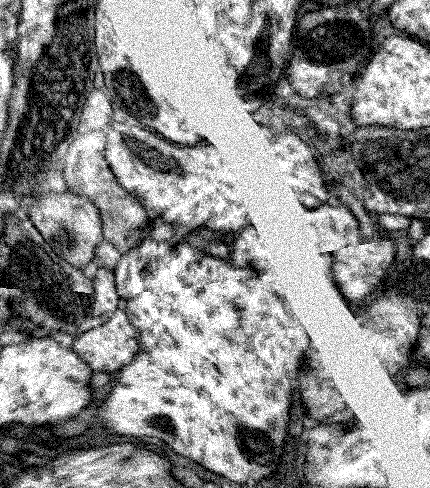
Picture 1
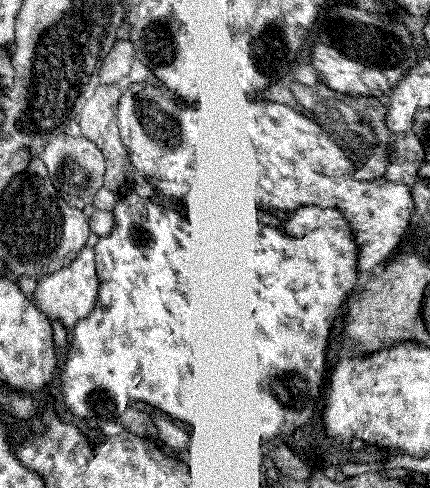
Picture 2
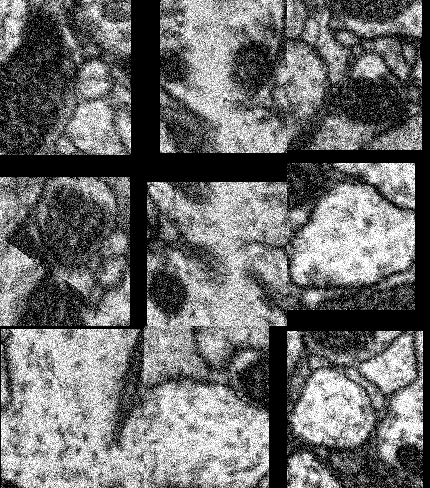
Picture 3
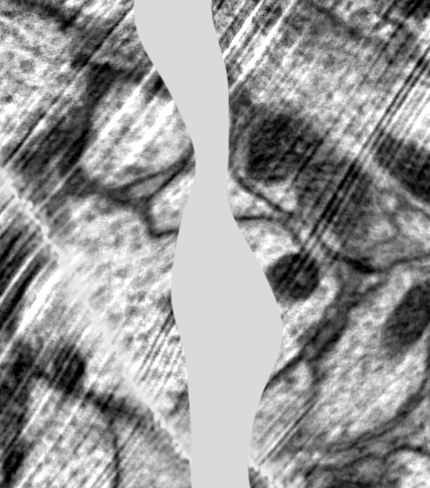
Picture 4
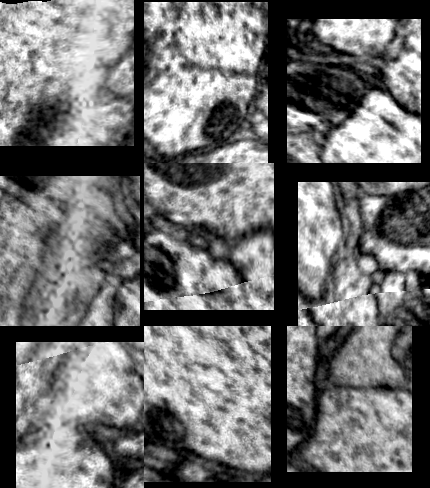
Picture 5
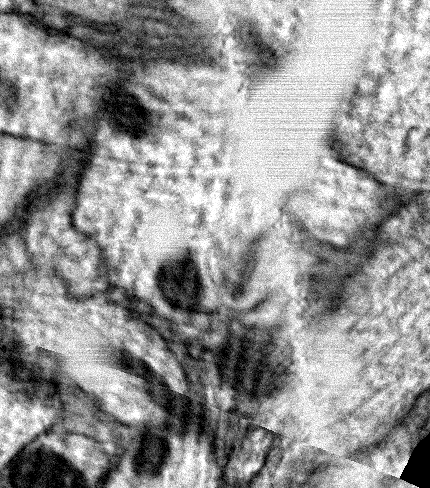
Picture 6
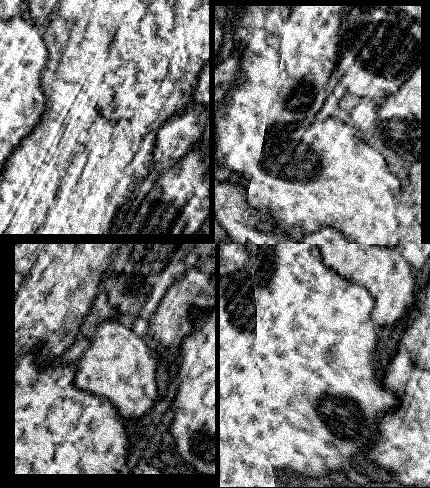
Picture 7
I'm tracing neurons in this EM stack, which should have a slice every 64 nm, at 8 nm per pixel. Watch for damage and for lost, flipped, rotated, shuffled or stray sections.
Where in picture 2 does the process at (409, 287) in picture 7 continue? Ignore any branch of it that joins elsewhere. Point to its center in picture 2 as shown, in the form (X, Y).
(382, 211)

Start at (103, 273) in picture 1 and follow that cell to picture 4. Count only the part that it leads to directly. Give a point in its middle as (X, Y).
(309, 242)

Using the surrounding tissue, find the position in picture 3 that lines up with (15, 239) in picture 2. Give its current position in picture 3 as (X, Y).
(321, 337)

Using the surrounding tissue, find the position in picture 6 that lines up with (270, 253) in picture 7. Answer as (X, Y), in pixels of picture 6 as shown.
(158, 275)

